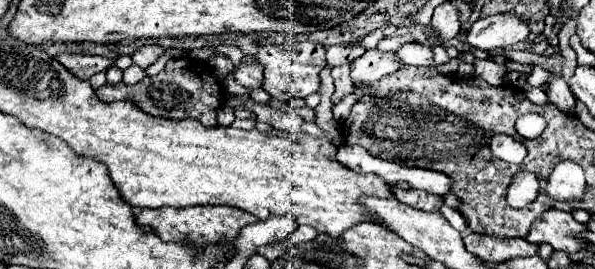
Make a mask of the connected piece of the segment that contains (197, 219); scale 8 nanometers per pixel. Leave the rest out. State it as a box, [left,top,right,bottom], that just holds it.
[136,206,256,246]

